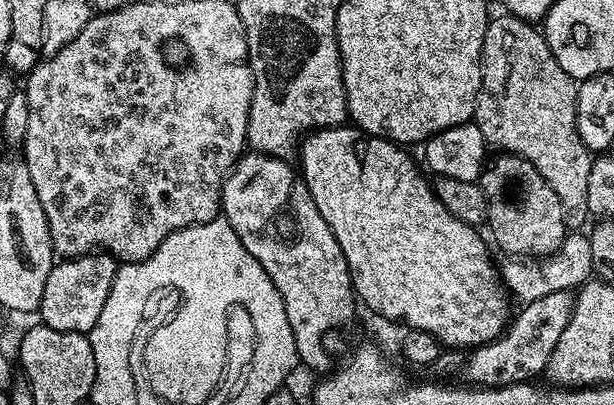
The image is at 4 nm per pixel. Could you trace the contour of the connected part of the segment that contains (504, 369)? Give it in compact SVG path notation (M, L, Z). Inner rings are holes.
M569 291L545 294L544 297L525 304L521 308L523 311L519 315L517 312L509 320L506 330L497 339L493 339L490 343L484 343L480 347L473 348L467 354L464 368L465 382L474 387L507 387L508 385L537 380L537 375L541 376L545 372L548 361L552 357L552 349L556 349L556 345L560 341L560 333L564 333L564 328L568 326L573 308L574 295Z

